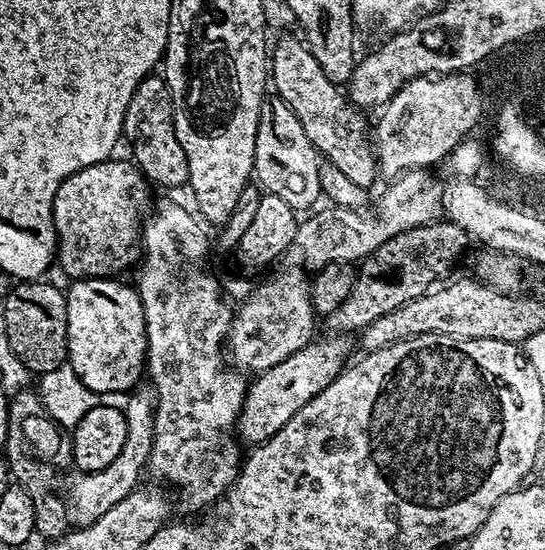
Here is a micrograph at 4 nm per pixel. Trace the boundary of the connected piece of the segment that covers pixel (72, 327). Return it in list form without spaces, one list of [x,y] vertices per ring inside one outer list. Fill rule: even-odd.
[[[80,278],[74,281],[71,281],[69,283],[68,289],[65,291],[66,295],[66,303],[68,304],[68,364],[73,368],[73,370],[76,372],[76,376],[80,376],[80,380],[84,385],[86,385],[91,392],[94,394],[97,394],[99,396],[105,396],[105,394],[122,394],[125,392],[125,390],[133,391],[135,387],[134,385],[137,384],[138,381],[141,380],[141,378],[144,378],[144,371],[146,370],[146,321],[144,320],[144,308],[140,304],[140,296],[138,295],[137,289],[133,285],[125,286],[124,283],[118,282],[122,280],[115,280],[114,278]]]

